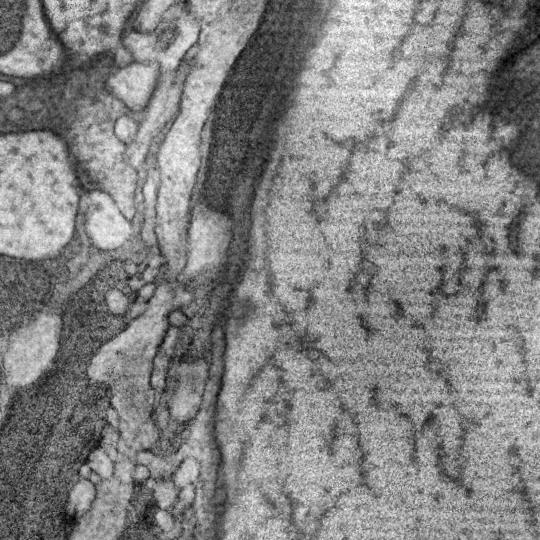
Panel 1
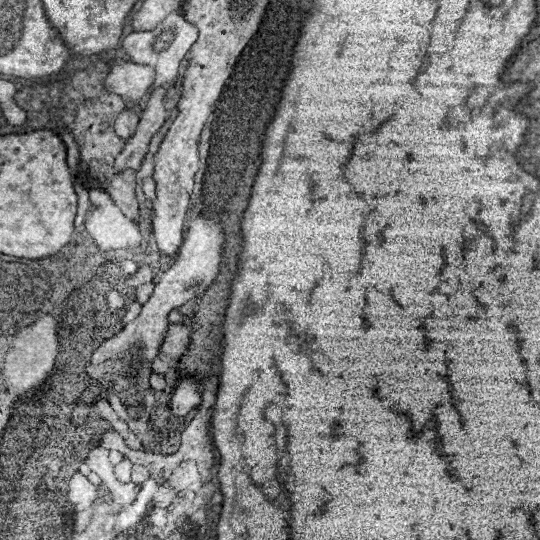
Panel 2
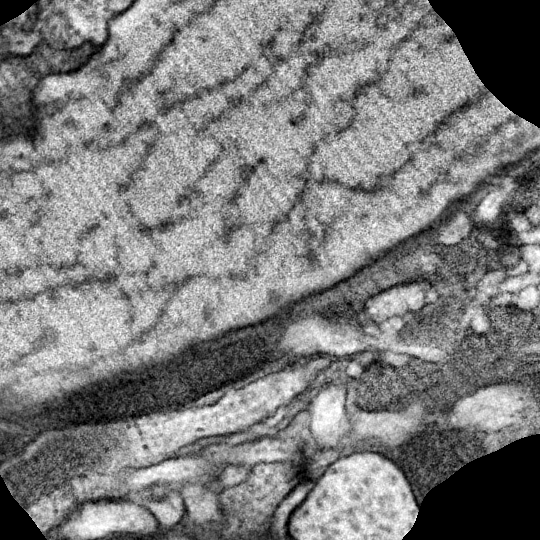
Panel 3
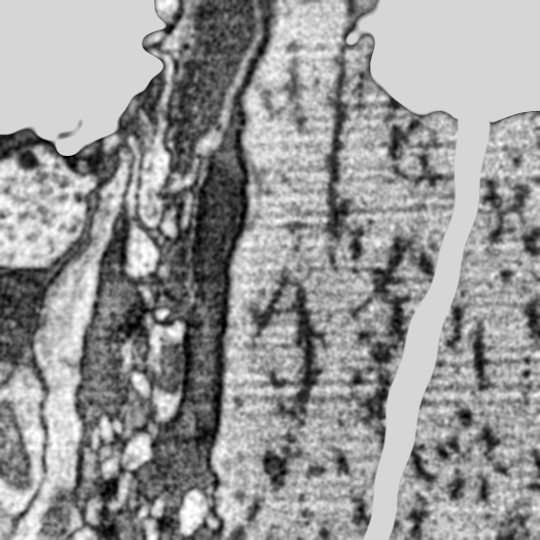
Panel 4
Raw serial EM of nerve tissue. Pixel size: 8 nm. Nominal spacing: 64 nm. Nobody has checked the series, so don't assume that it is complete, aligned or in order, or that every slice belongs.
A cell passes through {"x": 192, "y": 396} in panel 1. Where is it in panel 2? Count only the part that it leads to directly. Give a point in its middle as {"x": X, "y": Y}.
{"x": 186, "y": 397}

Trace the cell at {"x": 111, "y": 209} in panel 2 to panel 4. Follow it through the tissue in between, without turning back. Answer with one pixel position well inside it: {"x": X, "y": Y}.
{"x": 141, "y": 251}

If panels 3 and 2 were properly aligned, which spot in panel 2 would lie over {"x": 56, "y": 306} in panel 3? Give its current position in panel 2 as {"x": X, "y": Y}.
{"x": 368, "y": 76}

